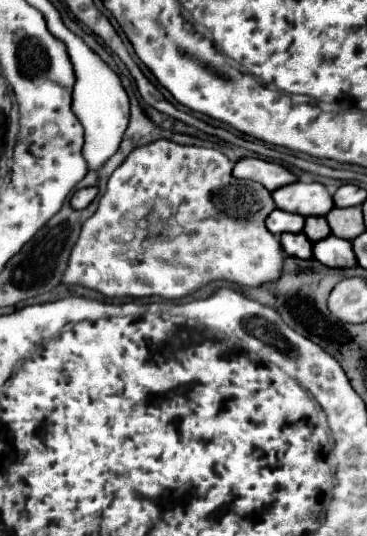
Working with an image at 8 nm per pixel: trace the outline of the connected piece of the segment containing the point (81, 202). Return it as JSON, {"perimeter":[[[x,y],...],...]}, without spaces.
{"perimeter":[[[87,187],[87,189],[79,189],[79,191],[75,191],[73,193],[73,197],[71,197],[71,207],[73,209],[85,209],[93,199],[95,199],[95,195],[97,195],[97,187]]]}

